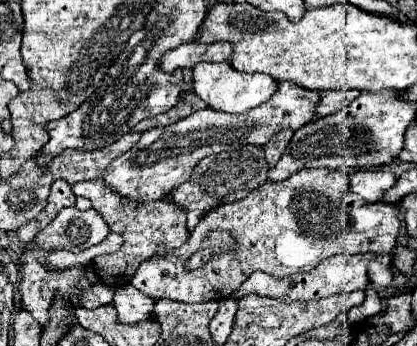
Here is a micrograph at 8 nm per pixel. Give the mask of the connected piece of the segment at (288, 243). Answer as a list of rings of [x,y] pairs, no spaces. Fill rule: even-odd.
[[[302,168],[282,182],[266,180],[246,198],[210,210],[202,222],[198,222],[194,232],[190,232],[186,244],[176,250],[168,250],[164,256],[142,262],[130,284],[156,300],[166,298],[178,302],[208,302],[228,298],[256,270],[274,278],[284,278],[308,272],[322,260],[336,254],[390,254],[396,246],[396,236],[400,230],[398,206],[388,208],[390,222],[386,222],[386,226],[394,226],[394,232],[358,234],[352,228],[350,214],[354,202],[356,206],[366,204],[366,200],[350,192],[348,174],[344,170]],[[216,228],[230,230],[234,238],[238,238],[238,248],[214,256],[214,260],[198,270],[188,270],[188,258],[202,248],[204,236]],[[180,274],[184,274],[186,280],[180,280]]]

